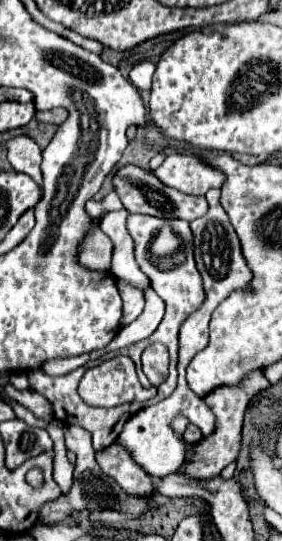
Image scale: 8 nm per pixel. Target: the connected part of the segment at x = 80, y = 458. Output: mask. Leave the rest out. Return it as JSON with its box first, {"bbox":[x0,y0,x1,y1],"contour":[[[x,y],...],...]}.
{"bbox":[41,425,157,525],"contour":[[[77,425],[66,427],[65,445],[69,450],[73,450],[77,454],[77,464],[75,464],[75,474],[73,474],[73,486],[67,494],[61,494],[57,500],[49,500],[43,508],[41,508],[41,522],[51,525],[64,521],[71,514],[79,512],[79,510],[117,510],[117,512],[127,512],[131,516],[141,516],[147,508],[151,508],[157,500],[157,496],[149,496],[149,500],[141,500],[137,496],[129,496],[127,492],[121,492],[119,484],[113,484],[113,480],[109,480],[109,476],[105,476],[101,472],[101,468],[97,468],[97,460],[95,460],[95,450],[92,446],[91,434]]]}

